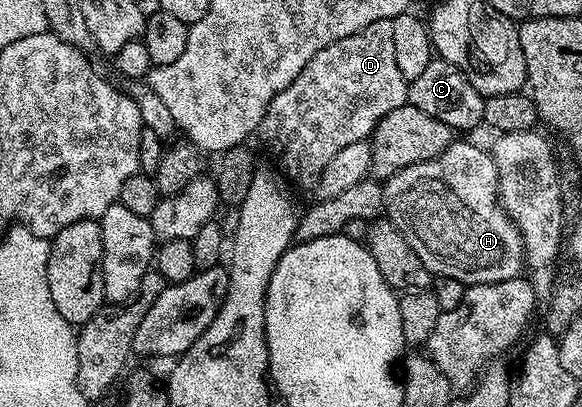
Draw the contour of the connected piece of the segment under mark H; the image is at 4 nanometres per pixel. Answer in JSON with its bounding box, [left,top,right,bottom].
[383,142,525,286]

